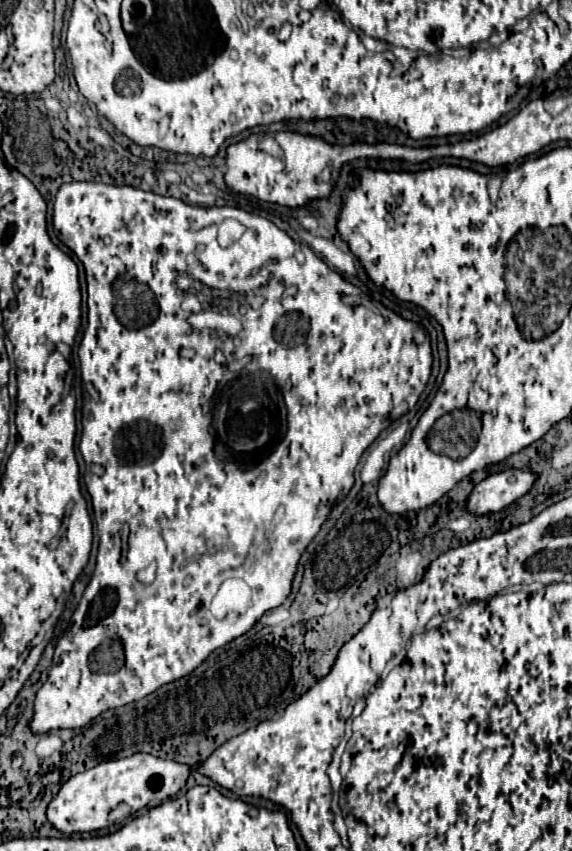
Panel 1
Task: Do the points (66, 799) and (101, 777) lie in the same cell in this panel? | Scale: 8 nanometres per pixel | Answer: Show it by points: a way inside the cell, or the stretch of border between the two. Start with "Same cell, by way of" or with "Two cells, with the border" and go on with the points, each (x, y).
Same cell, by way of (73, 788), (88, 788)

